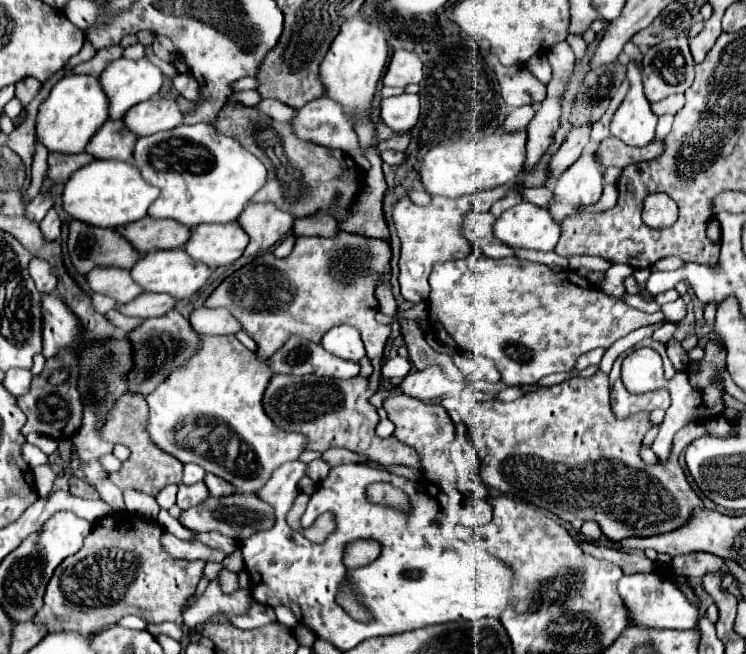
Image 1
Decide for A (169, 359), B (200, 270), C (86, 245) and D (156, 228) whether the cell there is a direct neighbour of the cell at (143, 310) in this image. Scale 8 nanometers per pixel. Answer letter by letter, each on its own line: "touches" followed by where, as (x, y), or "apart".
A: touches (159, 315)
B: touches (162, 293)
C: apart
D: apart

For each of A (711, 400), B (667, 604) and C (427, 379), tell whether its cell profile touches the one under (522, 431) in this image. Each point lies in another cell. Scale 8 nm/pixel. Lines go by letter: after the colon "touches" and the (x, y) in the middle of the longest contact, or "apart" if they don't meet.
A: touches (675, 435)
B: apart
C: apart

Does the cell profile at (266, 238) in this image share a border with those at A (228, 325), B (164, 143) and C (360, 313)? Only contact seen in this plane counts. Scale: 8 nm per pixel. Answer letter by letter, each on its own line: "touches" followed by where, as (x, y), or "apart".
A: apart
B: touches (240, 212)
C: touches (259, 252)

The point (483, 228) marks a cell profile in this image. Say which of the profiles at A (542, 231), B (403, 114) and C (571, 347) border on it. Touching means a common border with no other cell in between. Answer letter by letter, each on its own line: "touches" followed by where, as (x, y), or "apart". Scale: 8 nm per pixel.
A: touches (497, 237)
B: apart
C: touches (492, 257)

